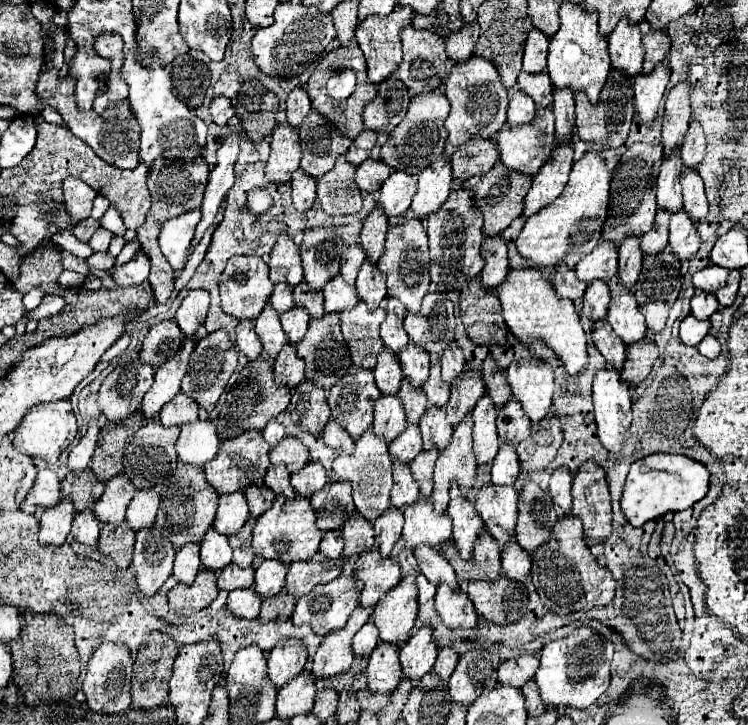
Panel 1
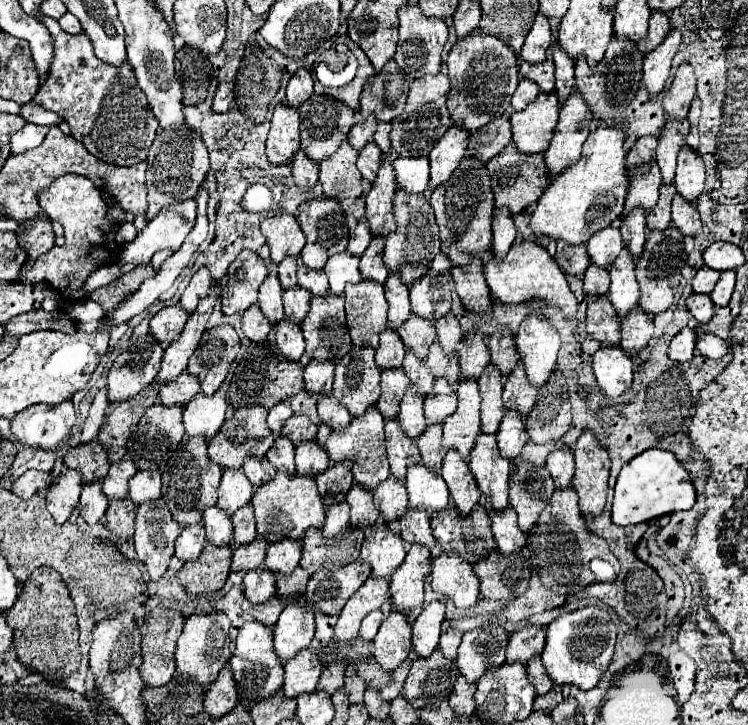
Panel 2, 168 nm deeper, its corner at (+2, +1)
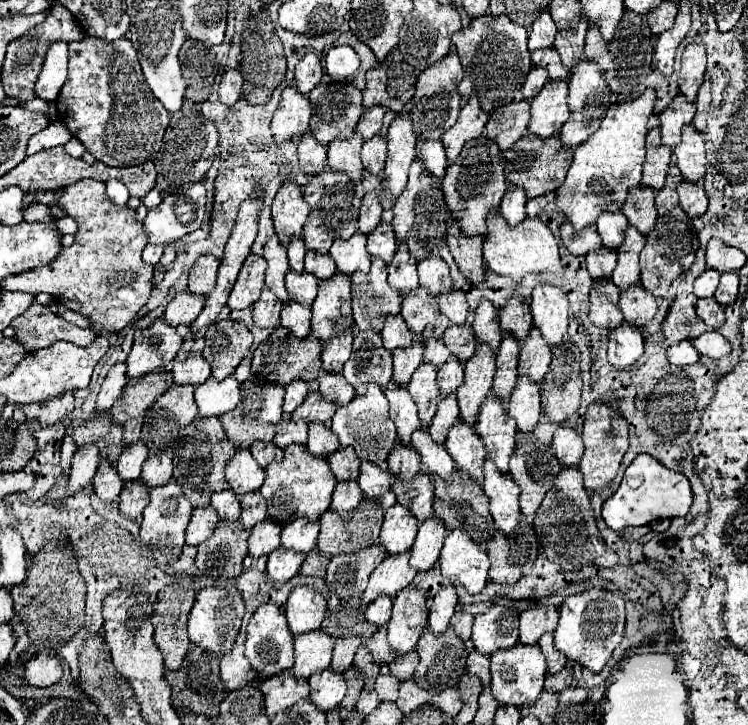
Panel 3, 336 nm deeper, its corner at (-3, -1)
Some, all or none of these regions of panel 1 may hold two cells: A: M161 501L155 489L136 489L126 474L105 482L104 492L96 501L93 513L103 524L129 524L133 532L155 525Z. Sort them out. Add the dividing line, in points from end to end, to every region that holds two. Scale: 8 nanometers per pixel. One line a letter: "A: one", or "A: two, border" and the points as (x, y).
A: two, border (137, 489), (125, 511), (125, 522)

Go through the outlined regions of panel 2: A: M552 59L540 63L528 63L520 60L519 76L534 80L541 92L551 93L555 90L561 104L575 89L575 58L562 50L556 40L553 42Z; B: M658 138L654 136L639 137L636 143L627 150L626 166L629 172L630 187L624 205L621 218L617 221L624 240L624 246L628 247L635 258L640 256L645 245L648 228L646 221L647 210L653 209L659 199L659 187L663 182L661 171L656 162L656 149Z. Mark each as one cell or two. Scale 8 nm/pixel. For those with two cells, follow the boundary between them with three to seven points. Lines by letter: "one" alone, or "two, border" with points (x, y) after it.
A: two, border (553, 59), (554, 74), (555, 89)
B: two, border (646, 210), (641, 206), (635, 206), (622, 216)

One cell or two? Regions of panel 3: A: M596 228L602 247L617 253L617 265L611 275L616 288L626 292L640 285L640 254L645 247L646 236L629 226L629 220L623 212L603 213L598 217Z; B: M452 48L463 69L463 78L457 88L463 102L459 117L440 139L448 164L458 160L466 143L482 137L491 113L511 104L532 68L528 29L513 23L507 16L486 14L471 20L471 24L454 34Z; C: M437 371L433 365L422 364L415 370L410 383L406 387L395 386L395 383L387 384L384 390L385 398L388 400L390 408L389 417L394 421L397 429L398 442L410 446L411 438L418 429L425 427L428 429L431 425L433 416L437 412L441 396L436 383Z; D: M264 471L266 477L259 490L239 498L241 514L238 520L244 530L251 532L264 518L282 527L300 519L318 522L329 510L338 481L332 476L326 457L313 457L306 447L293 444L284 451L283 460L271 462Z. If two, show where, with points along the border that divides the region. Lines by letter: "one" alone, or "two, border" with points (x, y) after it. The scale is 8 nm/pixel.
A: two, border (630, 226), (624, 233), (624, 239), (616, 251)
B: two, border (463, 101), (474, 98), (479, 107), (489, 114)
C: two, border (406, 387), (416, 406), (417, 418), (422, 426)
D: two, border (259, 490), (265, 501), (267, 517)

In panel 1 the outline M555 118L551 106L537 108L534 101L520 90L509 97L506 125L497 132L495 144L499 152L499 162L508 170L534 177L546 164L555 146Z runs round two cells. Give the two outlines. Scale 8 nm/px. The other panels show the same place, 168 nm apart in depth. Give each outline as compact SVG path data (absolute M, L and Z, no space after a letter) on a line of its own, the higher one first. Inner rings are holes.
M516 90L509 97L506 125L512 127L528 124L534 120L536 112L537 106L534 101L524 92Z
M551 106L537 108L534 120L528 124L512 127L504 125L495 137L495 144L499 152L499 162L508 170L534 177L540 171L540 168L546 164L555 146L557 146L554 133L555 118Z

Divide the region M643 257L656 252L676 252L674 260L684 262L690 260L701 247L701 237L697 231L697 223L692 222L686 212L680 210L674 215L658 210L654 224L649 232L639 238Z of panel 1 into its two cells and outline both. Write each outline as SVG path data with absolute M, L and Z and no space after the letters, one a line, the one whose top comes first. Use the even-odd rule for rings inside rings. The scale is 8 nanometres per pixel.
M662 210L656 211L652 229L639 238L643 257L648 255L656 257L656 252L667 252L670 219L670 213Z
M683 210L671 215L667 250L676 252L674 260L680 262L690 260L700 247L701 237L697 231L697 223L692 222Z

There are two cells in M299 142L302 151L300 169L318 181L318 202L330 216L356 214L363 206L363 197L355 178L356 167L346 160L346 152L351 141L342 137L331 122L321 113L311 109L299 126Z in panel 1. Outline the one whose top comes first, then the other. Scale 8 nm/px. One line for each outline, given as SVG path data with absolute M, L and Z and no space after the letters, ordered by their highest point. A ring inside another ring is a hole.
M311 109L299 126L299 142L302 151L300 169L314 179L320 179L330 172L336 159L346 155L351 143L314 109Z
M342 155L336 159L334 168L330 172L317 179L318 202L320 202L326 214L330 214L330 216L346 216L346 214L360 212L360 208L363 207L363 197L356 181L354 181L355 172L356 167L349 164L345 155Z

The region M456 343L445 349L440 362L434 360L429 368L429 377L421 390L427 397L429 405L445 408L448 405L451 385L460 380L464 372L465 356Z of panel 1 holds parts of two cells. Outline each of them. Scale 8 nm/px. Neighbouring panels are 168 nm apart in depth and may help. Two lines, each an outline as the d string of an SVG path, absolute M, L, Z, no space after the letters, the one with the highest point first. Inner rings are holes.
M456 343L445 349L440 359L440 365L442 381L446 384L454 385L457 380L460 380L461 373L466 369L465 356L462 352Z
M434 360L429 368L429 377L421 390L427 397L429 405L436 408L445 408L448 405L451 385L442 381L441 365L438 360Z

